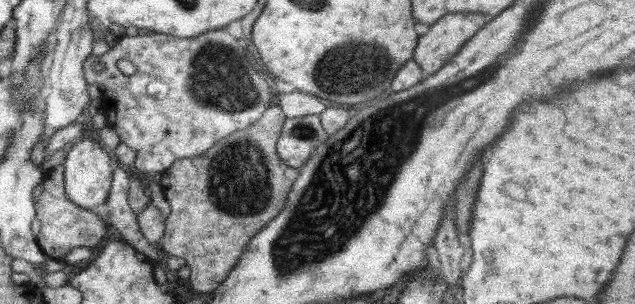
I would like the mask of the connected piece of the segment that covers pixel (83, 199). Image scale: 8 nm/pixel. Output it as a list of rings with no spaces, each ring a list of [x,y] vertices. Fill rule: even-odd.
[[[81,140],[75,143],[63,161],[64,190],[71,202],[90,210],[107,202],[112,184],[111,159],[112,156],[104,151],[101,143],[93,142],[93,140]]]

